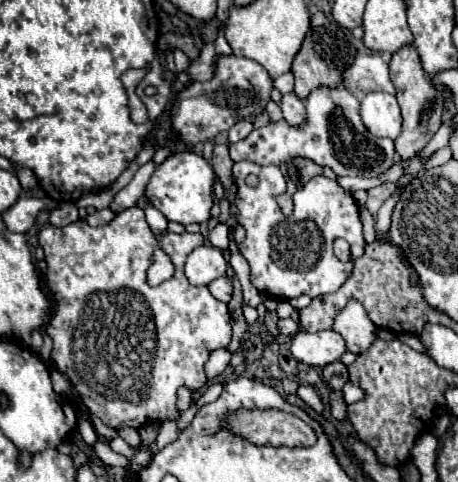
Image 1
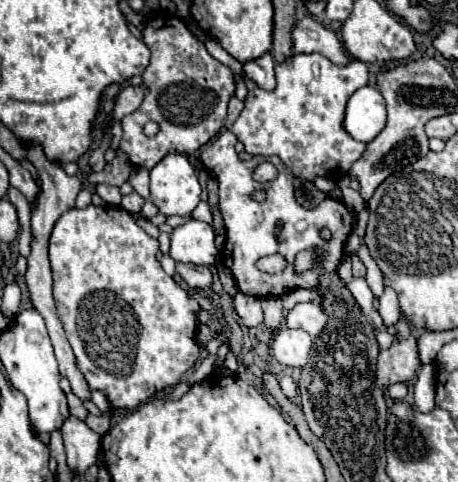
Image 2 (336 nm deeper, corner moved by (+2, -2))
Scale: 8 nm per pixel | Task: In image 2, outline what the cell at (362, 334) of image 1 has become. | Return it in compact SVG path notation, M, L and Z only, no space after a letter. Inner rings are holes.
M308 301L308 303L298 303L288 315L286 315L286 325L290 329L304 329L308 331L314 339L324 331L328 315L322 311L318 301Z

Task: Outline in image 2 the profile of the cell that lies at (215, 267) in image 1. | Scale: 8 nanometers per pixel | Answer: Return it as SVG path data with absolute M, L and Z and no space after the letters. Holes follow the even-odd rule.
M198 219L176 227L170 235L170 257L178 263L214 265L218 249L214 245L214 229Z

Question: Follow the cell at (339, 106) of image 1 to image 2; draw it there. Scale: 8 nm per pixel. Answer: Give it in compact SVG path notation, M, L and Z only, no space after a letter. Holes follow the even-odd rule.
M302 53L294 55L290 61L286 59L284 63L276 65L276 81L278 85L274 91L254 89L248 93L244 109L236 119L236 123L230 127L230 131L238 137L238 141L250 155L264 155L264 157L278 155L296 177L314 181L316 177L340 179L340 175L346 175L366 149L366 143L352 139L350 133L342 127L342 119L346 113L346 99L350 99L350 95L354 95L358 87L368 85L368 67L362 61L352 61L346 67L338 67L320 53L312 55Z

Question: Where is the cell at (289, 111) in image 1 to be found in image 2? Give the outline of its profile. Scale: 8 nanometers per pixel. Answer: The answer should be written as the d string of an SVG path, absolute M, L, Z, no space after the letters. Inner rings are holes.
M270 53L262 55L256 61L250 61L244 65L246 75L258 83L258 87L272 91L276 87L276 75L274 75L274 59Z

